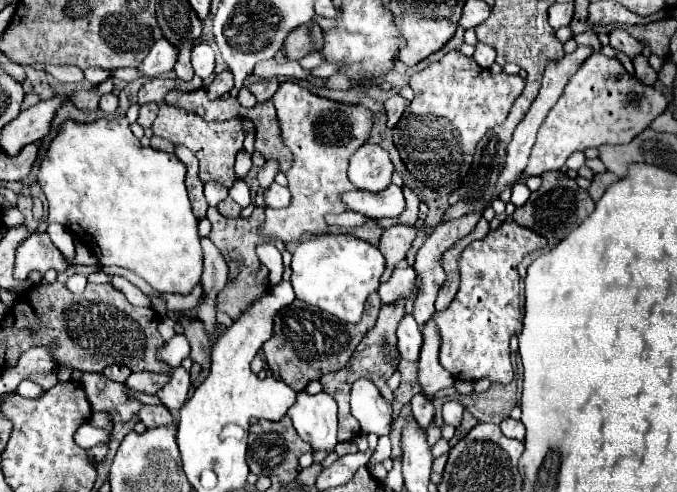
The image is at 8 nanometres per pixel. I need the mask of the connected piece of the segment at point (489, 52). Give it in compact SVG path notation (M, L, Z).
M479 41L479 43L475 45L475 55L473 55L473 59L475 59L483 69L487 69L487 67L493 65L493 61L495 61L495 49L493 49L491 45Z

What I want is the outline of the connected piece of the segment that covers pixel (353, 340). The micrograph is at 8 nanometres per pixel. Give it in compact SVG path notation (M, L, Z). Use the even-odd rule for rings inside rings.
M373 293L365 303L365 317L357 323L343 323L337 317L315 309L299 299L295 299L291 305L283 307L275 315L273 335L263 345L263 357L273 373L279 373L279 377L295 391L301 391L307 387L307 383L317 381L321 375L339 371L347 365L351 359L355 347L363 339L367 331L371 331L377 323L377 315L381 309L381 299L377 293Z

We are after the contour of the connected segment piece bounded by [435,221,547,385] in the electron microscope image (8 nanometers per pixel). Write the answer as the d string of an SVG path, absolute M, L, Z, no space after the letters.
M505 221L499 229L489 231L489 235L485 239L473 241L469 247L465 247L461 251L461 257L457 261L457 267L459 267L459 273L461 273L459 291L457 291L453 303L445 311L435 313L437 331L441 335L439 361L455 379L479 381L479 379L487 377L489 381L503 383L503 385L513 381L513 367L511 367L511 359L509 359L509 339L513 335L519 335L521 329L523 329L521 327L523 315L521 315L521 305L519 305L517 265L521 263L521 259L527 253L537 251L539 247L545 247L545 245L547 245L547 239L543 239L535 231L519 227L511 221Z

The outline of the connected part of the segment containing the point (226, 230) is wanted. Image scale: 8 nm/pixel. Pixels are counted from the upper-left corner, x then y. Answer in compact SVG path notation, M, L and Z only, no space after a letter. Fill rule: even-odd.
M209 207L207 211L207 219L211 221L213 229L211 229L211 241L219 247L221 255L225 257L227 265L229 265L229 281L227 281L227 287L217 295L217 307L221 311L225 311L233 321L239 319L261 295L265 295L265 291L269 289L269 269L259 261L255 249L259 243L265 243L269 239L263 239L257 229L259 229L259 223L263 223L263 209L255 207L253 215L243 219L225 219L217 207Z

